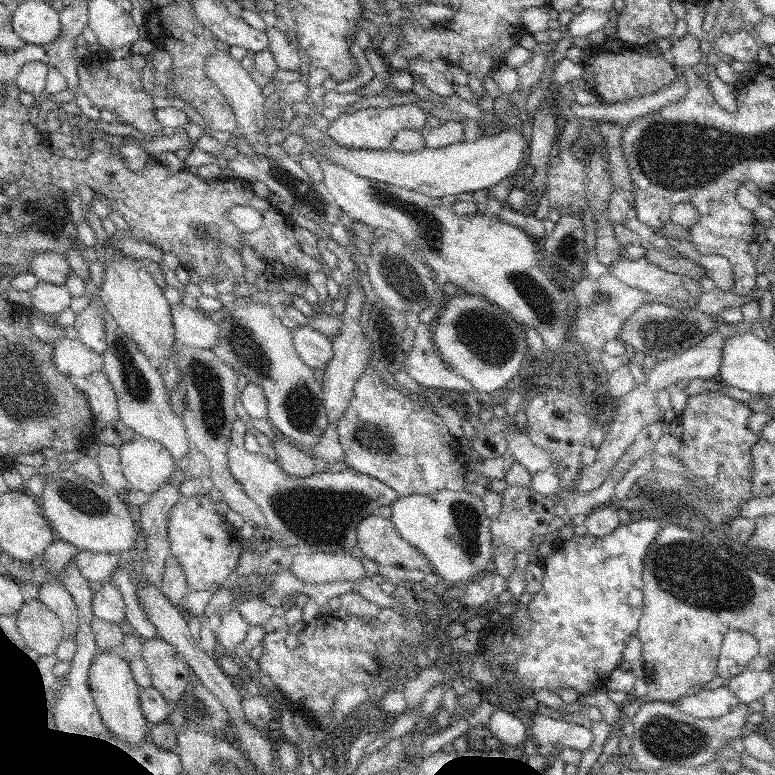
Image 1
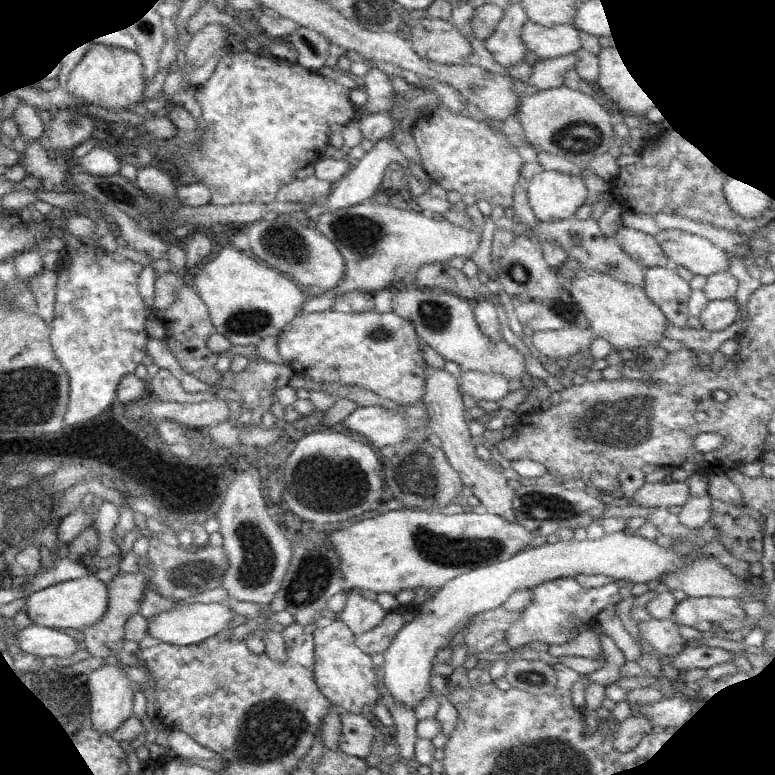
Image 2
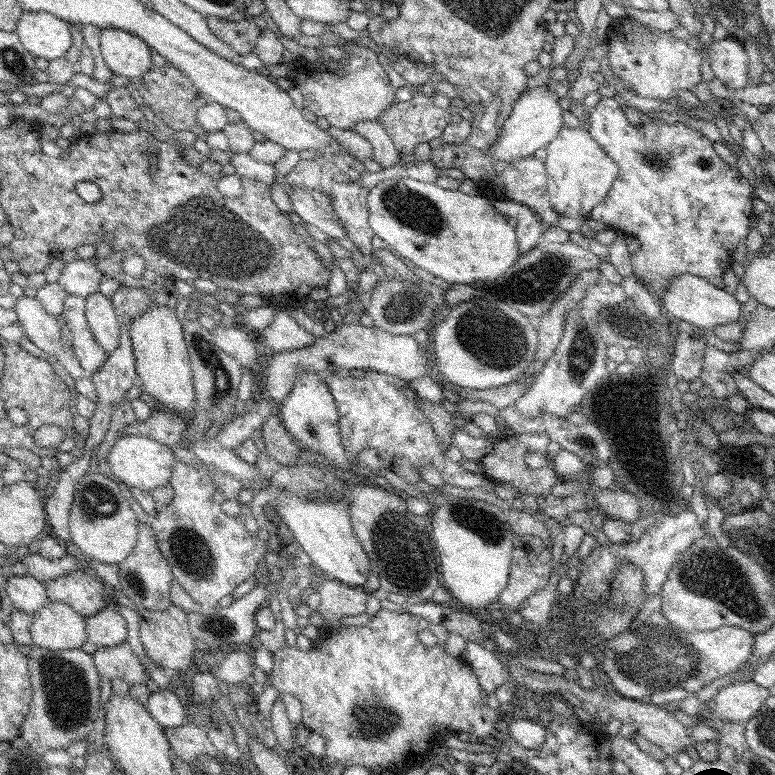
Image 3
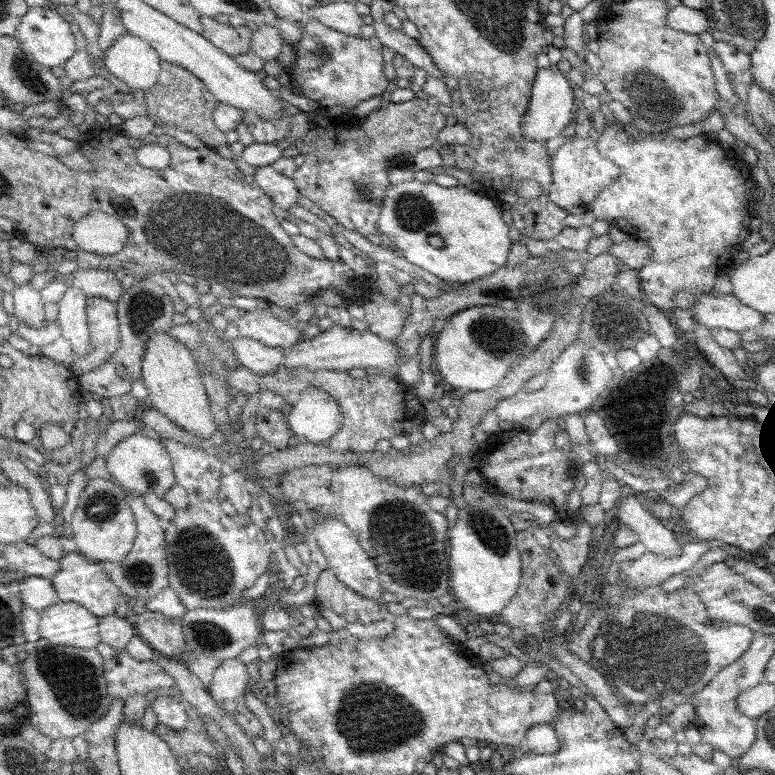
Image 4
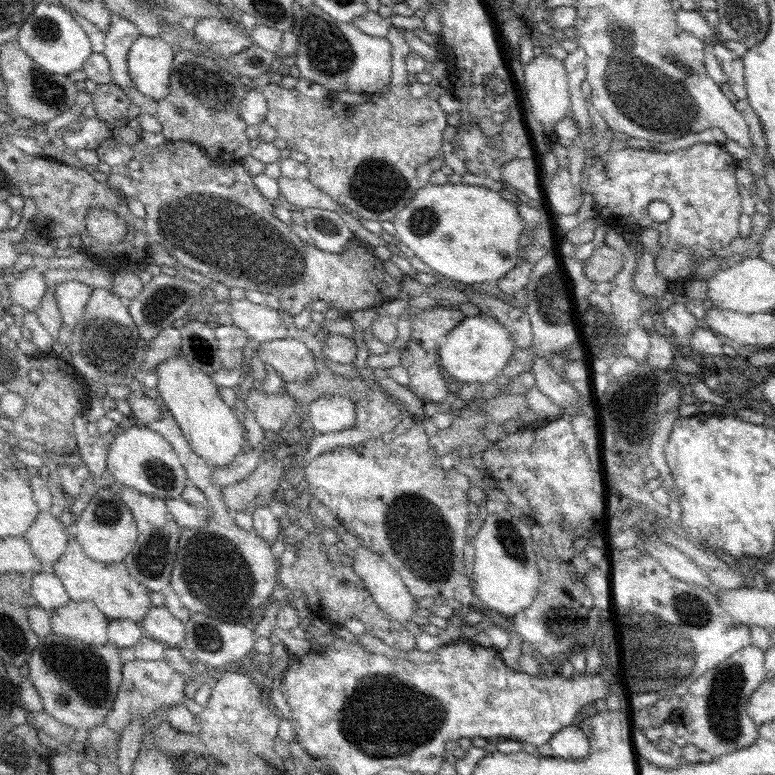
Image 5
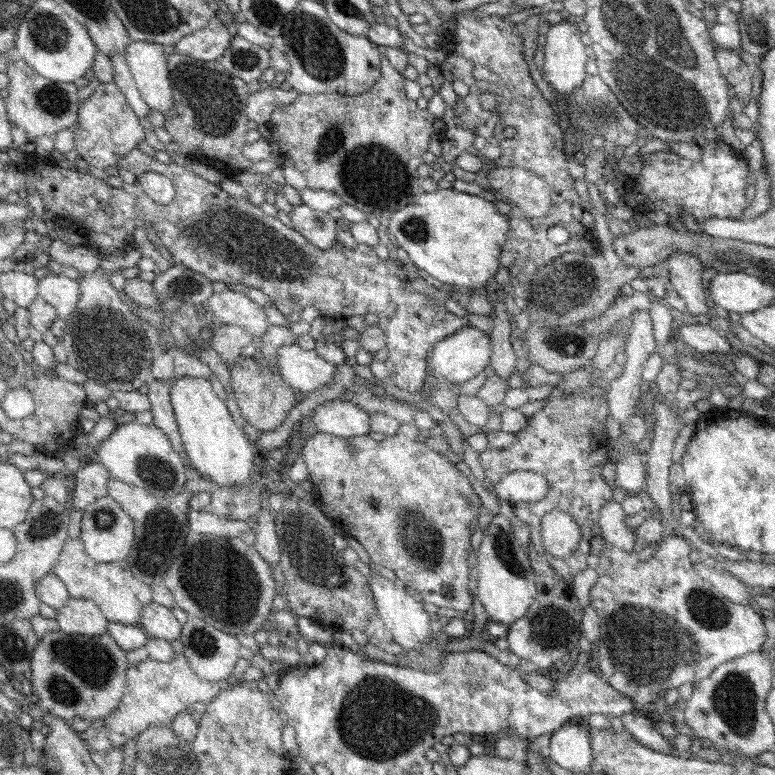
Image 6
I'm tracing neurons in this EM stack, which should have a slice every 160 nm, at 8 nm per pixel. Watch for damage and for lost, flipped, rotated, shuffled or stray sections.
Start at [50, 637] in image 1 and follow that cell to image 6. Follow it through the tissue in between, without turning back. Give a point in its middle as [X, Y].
[79, 616]

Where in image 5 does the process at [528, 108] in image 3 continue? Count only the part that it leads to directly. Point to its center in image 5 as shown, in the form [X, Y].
[545, 79]

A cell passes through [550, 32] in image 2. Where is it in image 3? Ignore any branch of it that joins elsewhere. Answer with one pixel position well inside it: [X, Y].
[83, 590]

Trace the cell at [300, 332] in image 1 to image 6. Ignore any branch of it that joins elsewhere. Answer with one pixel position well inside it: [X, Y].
[232, 307]

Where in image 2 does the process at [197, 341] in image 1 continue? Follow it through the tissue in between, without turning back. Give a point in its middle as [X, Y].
[556, 343]

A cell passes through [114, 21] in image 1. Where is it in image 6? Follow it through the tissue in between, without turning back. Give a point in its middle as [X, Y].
[149, 61]

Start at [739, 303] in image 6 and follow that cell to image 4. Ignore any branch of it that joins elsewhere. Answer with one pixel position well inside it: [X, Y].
[770, 284]

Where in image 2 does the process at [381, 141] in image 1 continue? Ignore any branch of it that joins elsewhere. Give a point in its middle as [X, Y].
[558, 607]

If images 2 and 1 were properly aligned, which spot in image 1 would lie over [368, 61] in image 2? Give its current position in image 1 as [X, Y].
[232, 675]

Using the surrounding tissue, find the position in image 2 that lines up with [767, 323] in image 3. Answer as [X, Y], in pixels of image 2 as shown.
[99, 643]

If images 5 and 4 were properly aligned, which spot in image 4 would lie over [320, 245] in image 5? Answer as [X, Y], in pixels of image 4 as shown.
[314, 246]

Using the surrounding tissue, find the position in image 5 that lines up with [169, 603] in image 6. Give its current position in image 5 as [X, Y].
[173, 602]

